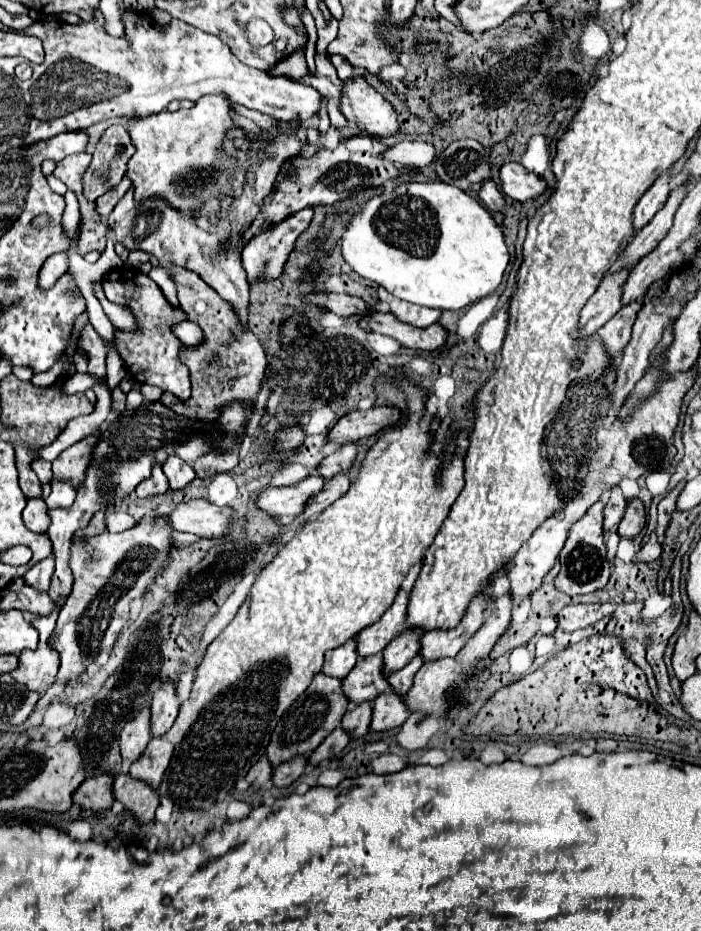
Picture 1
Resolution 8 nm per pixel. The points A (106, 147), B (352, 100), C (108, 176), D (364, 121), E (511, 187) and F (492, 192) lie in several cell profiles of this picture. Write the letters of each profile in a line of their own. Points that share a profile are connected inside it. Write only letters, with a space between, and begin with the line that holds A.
A C
B D
E
F

